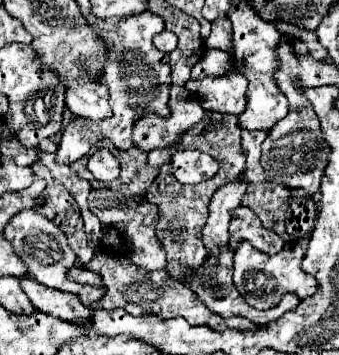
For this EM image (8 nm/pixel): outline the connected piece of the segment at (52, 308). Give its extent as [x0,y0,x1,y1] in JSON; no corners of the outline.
[19,277,91,327]

